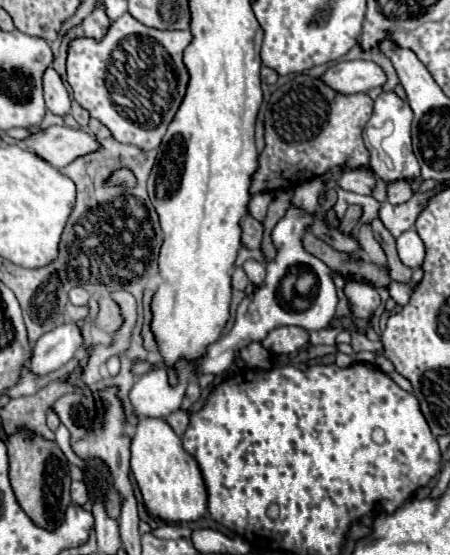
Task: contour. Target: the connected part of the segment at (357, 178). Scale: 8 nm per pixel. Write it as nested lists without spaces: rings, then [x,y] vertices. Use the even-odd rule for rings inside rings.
[[[364,168],[364,170],[348,170],[338,180],[338,184],[344,190],[356,192],[356,194],[372,194],[372,190],[376,188],[376,182],[378,182],[378,176],[370,168]]]

